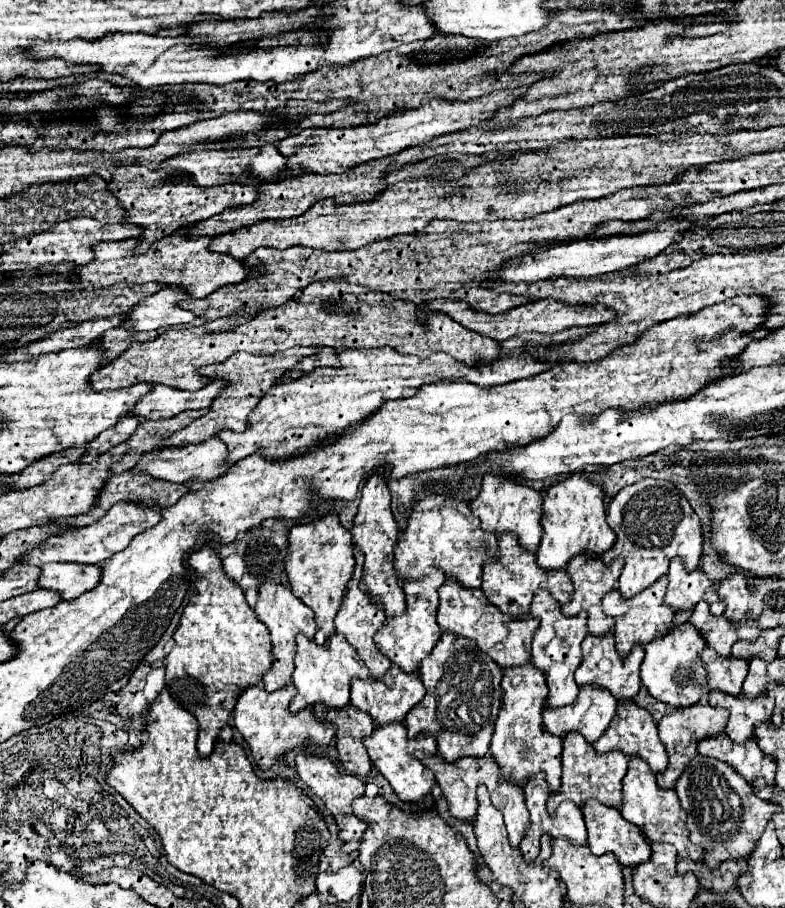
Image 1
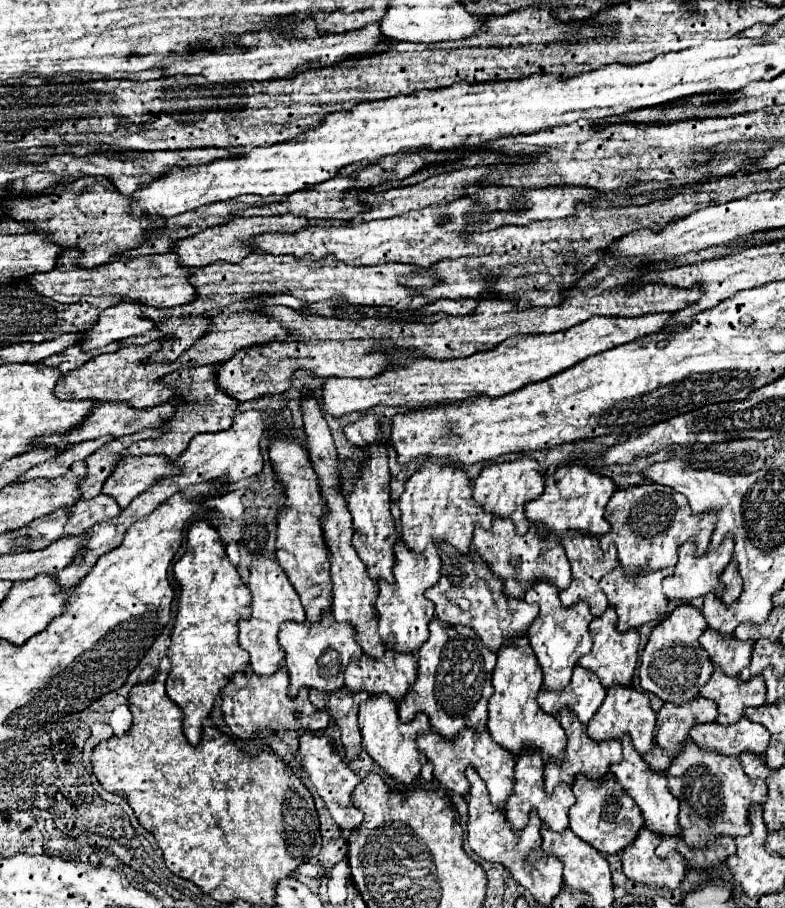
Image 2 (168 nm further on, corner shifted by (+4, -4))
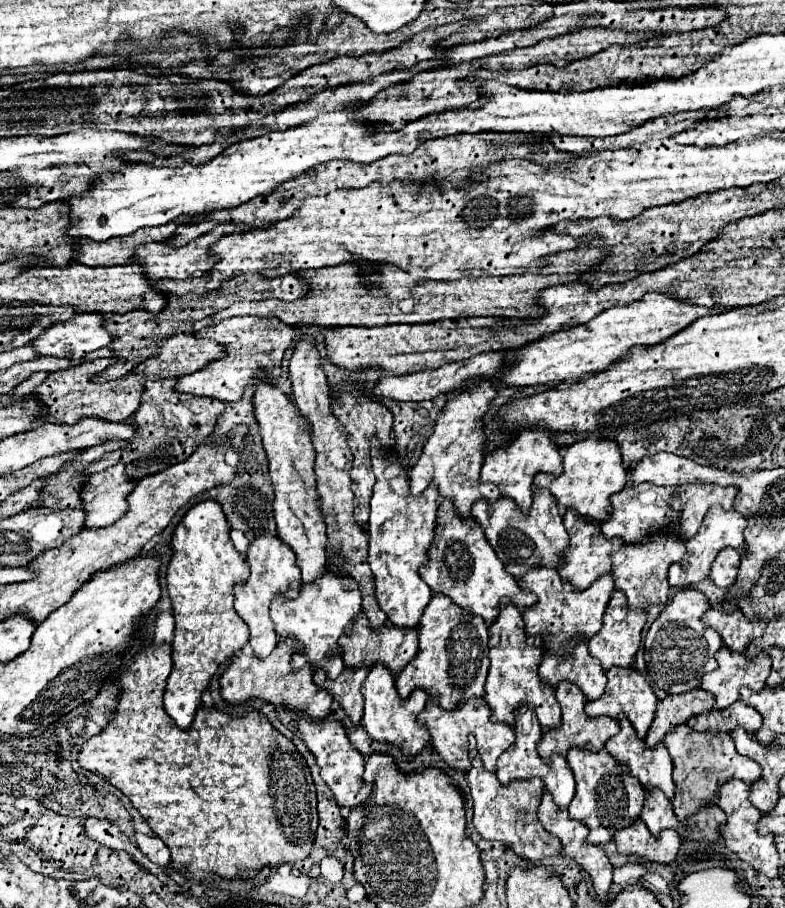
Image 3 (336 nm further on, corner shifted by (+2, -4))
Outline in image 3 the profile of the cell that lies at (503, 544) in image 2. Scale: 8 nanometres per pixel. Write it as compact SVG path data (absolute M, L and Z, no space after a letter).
M534 490L534 500L528 514L524 514L514 500L508 500L506 496L500 496L494 504L490 504L486 498L480 498L472 504L472 516L482 524L488 542L496 550L498 558L506 564L506 570L516 576L516 580L536 566L558 568L562 564L562 552L568 546L568 532L562 524L562 516L552 492Z

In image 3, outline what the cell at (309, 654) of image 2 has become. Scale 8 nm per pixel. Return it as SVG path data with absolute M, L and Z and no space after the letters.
M340 554L330 556L326 572L312 584L302 584L298 598L286 598L280 594L272 600L270 616L274 620L276 634L282 638L292 636L304 646L304 652L296 654L292 660L294 670L300 670L304 664L312 664L324 668L330 678L336 678L344 670L338 638L344 634L346 624L360 614L362 596L356 582L342 570L342 560L344 558Z

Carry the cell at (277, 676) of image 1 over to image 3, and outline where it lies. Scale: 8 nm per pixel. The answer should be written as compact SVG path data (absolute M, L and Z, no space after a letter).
M260 534L248 546L246 560L250 564L250 576L248 576L248 580L244 580L244 582L240 580L236 584L234 608L250 628L250 644L252 644L254 654L260 658L266 658L266 654L270 654L274 650L274 646L278 644L278 636L274 632L274 624L268 614L270 602L280 592L290 598L298 596L298 588L302 584L300 568L296 566L296 554L292 552L292 548L286 542L282 542L278 536L272 536L272 534Z

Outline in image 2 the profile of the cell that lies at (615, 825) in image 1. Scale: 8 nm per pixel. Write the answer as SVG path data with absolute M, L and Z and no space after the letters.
M614 776L604 780L604 784L592 784L592 780L576 780L576 784L572 784L572 790L576 796L576 804L570 808L570 830L578 838L606 856L618 854L628 844L632 844L644 824L644 818L640 816L640 808L636 808L636 802L620 792L620 784L616 784Z

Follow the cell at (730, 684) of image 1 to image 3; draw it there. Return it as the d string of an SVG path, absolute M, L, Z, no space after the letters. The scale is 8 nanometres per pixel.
M722 604L712 606L702 616L702 622L706 626L714 628L722 636L724 644L734 652L744 652L746 646L750 644L750 640L762 636L764 628L766 628L764 620L748 620L740 608L736 612L734 610L730 612L730 610L722 608Z

